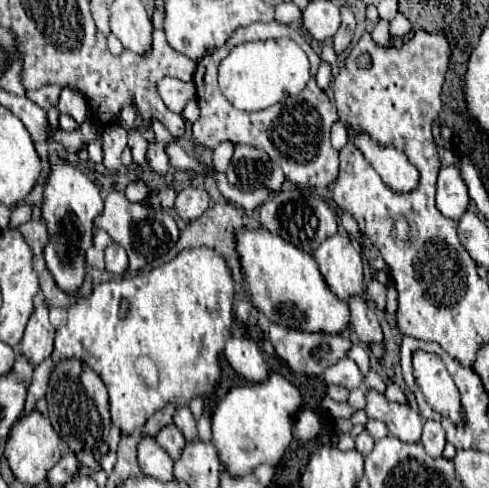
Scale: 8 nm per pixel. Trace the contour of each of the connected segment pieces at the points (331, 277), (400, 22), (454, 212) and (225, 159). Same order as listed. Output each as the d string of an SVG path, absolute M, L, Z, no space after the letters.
M338 233L334 237L328 237L314 251L314 259L320 267L326 285L342 301L348 301L350 297L364 293L362 257L346 235Z
M398 13L398 15L390 21L390 33L392 33L394 37L406 35L410 29L412 29L412 27L410 27L410 21L408 21L402 13Z
M456 165L442 167L438 175L438 191L436 191L436 207L442 215L458 221L470 203L466 183L462 181L460 169Z
M230 141L220 143L220 145L214 149L214 159L212 159L214 169L216 169L216 171L224 171L224 169L228 167L232 155L234 155L234 145L232 145Z

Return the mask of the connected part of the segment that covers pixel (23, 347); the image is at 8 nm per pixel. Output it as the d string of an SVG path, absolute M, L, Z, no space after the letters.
M40 307L32 313L24 337L20 341L20 353L32 363L38 365L50 357L54 349L54 333L56 329L48 321L48 309Z

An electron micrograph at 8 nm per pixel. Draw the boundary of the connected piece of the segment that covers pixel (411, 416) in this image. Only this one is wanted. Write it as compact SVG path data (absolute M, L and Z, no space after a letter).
M368 391L366 413L370 419L380 419L388 425L390 433L406 443L418 443L422 435L422 419L408 405L392 403L376 391Z

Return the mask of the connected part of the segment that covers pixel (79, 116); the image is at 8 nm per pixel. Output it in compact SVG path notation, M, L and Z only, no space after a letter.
M64 87L60 93L60 103L58 103L60 113L68 113L72 115L78 123L86 121L90 115L90 109L86 105L86 101L82 99L80 93L74 93L70 87Z

